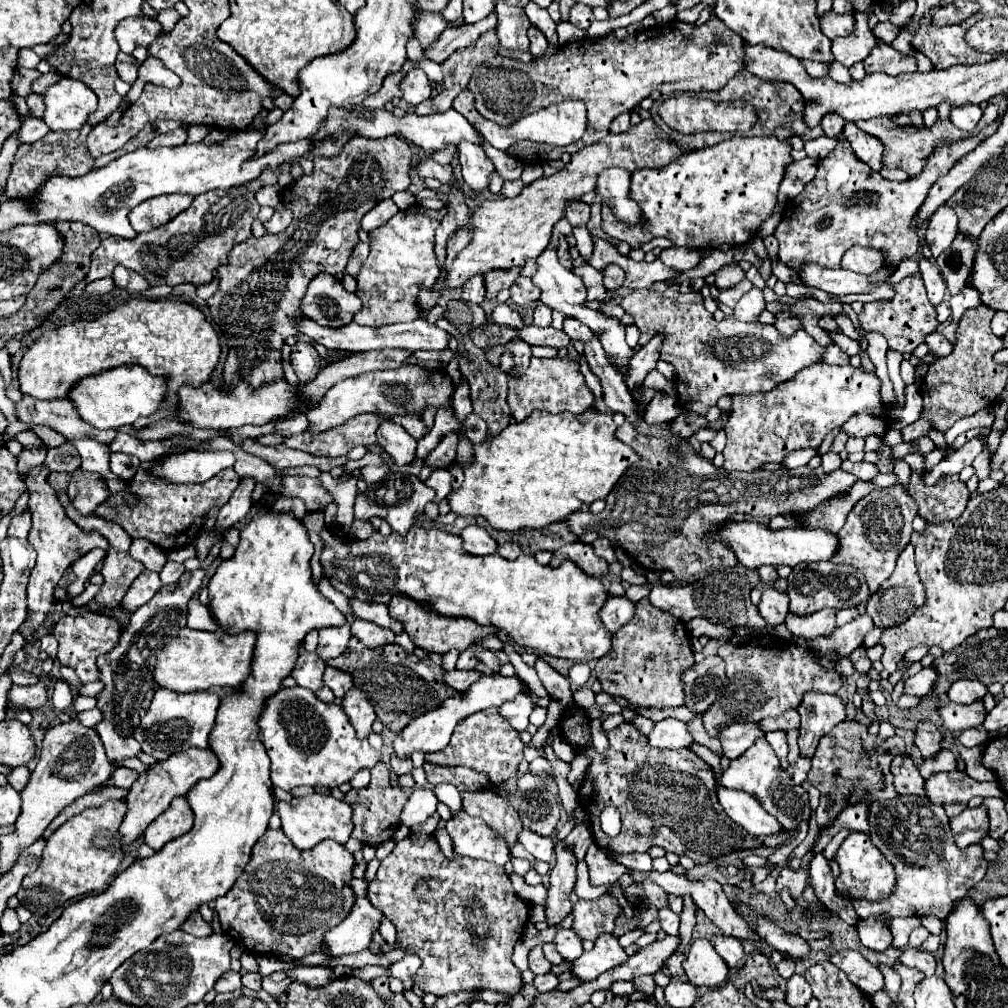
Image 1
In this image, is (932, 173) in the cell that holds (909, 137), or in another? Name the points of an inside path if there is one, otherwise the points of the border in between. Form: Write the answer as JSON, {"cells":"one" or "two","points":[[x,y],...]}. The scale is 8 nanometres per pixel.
{"cells":"two","points":[[910,177],[920,176],[925,171],[929,158],[938,147],[954,144],[959,142],[959,140],[966,140],[973,136]]}

